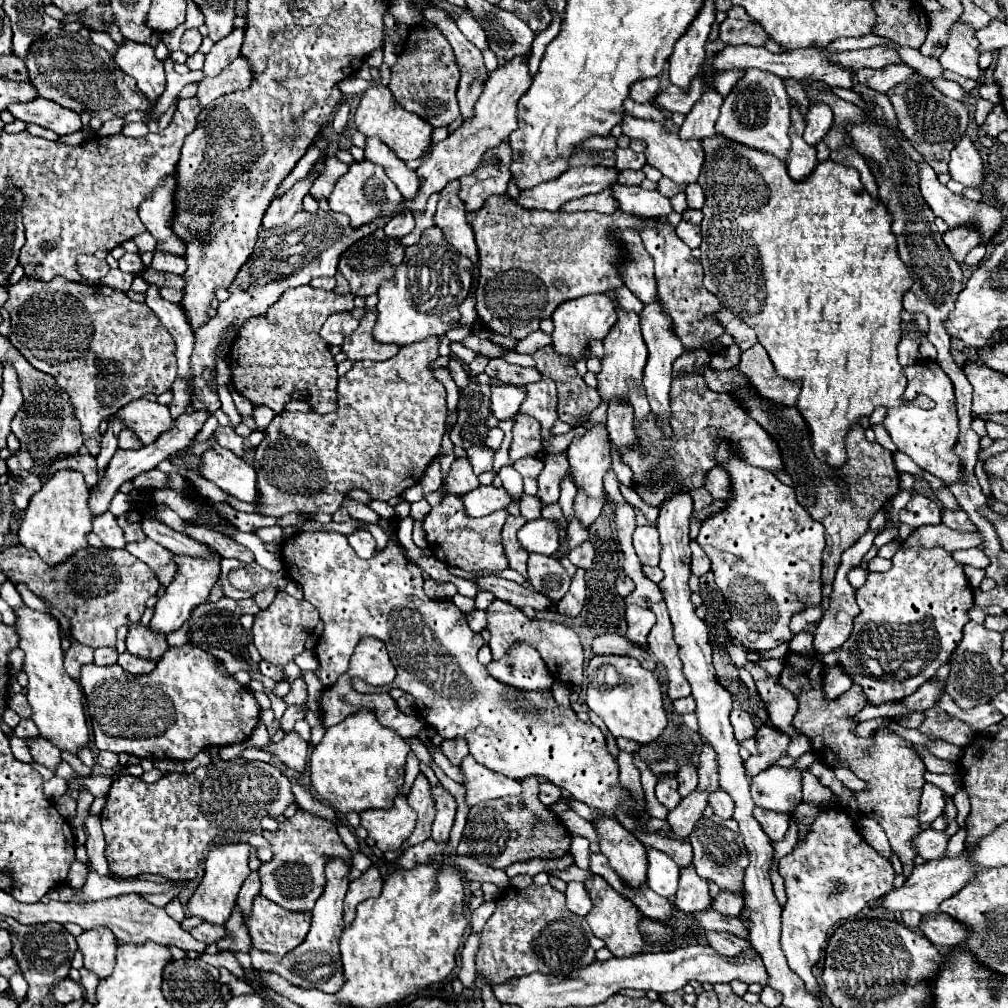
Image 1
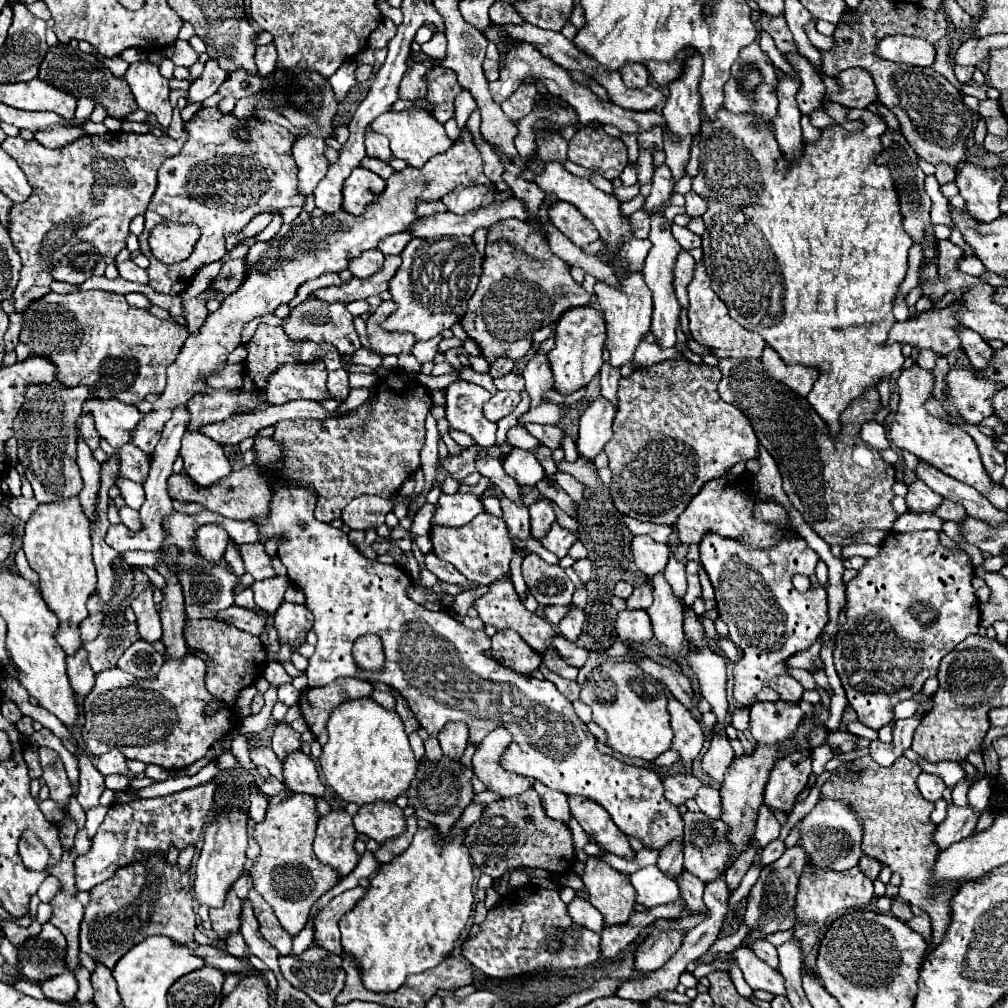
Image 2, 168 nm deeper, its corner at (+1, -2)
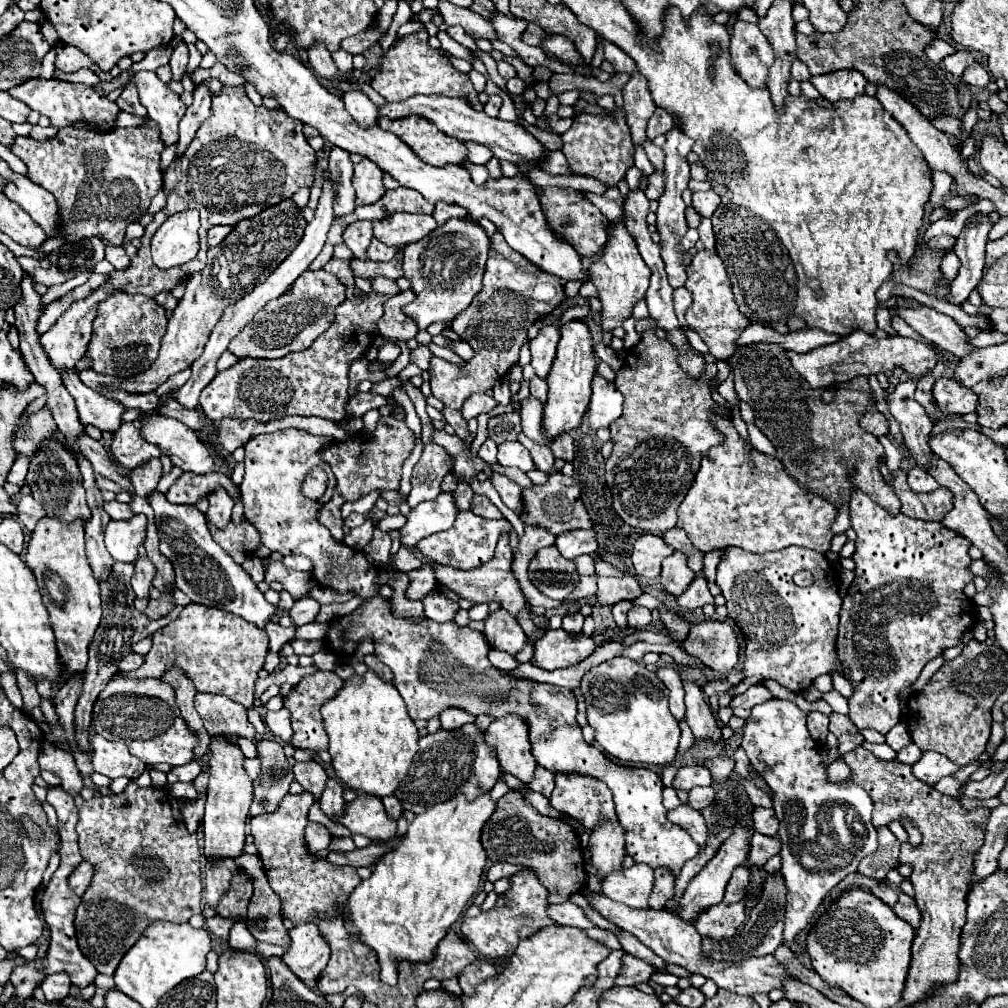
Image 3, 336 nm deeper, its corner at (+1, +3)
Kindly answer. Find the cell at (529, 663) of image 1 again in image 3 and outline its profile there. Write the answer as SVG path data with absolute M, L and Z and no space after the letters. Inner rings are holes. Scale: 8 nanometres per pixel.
M502 608L490 614L484 620L484 636L490 644L490 648L504 650L512 656L516 656L526 646L526 634L522 632L520 624Z

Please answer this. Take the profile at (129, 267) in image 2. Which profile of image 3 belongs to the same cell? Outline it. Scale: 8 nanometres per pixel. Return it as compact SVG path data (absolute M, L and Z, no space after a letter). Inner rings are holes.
M106 244L106 258L110 260L110 264L116 270L122 270L122 268L128 268L130 266L130 258L124 252L122 246L110 246L110 244Z

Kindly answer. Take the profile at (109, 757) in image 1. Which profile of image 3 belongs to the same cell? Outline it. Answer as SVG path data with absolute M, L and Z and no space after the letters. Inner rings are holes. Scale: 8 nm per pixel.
M98 734L92 738L92 752L94 752L92 758L94 770L108 778L126 776L132 780L146 770L146 764L142 760L130 756L126 744L110 742Z

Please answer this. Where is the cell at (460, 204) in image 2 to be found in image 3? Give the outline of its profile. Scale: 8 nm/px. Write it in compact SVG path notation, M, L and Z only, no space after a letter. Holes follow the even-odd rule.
M438 202L434 210L434 218L438 220L438 226L442 226L450 218L466 218L466 214L468 214L466 208L456 204L446 204L446 202Z

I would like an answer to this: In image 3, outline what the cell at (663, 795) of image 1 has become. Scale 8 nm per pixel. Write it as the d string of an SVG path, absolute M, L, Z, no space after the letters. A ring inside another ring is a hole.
M684 766L678 770L672 788L674 790L692 790L694 786L710 786L712 778L704 766Z

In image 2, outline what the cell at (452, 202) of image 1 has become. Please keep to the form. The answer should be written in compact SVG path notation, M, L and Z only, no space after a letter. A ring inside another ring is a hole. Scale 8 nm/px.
M420 201L420 203L416 205L416 213L418 213L418 217L434 215L434 213L438 213L438 211L446 211L446 205L442 205L442 201L432 201L432 203L424 203L424 201Z

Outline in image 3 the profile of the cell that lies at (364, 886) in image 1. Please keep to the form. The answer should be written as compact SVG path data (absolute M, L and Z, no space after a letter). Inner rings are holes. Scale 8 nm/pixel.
M310 922L294 926L290 930L290 938L292 944L288 952L282 956L282 960L302 982L306 982L308 988L318 992L318 988L314 988L314 980L326 968L330 958L330 946L326 938L322 936L320 928Z

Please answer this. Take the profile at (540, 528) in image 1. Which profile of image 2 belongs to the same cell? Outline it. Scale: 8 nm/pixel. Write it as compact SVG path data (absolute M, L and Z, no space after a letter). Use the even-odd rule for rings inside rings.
M558 523L552 525L550 533L540 541L548 551L552 551L556 557L566 557L570 547L578 541L578 537L574 533L570 533L568 529L560 527Z

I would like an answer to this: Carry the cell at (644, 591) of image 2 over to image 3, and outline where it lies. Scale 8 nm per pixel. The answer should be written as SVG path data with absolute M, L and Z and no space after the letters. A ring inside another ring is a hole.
M624 600L624 602L616 602L614 606L612 606L612 610L614 610L614 620L616 620L616 624L620 626L620 628L624 628L626 626L626 612L630 610L634 606L634 602L630 602L630 600Z

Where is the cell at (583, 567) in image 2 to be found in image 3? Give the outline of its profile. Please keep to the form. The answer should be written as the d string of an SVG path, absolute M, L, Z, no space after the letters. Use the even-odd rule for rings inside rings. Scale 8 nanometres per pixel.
M590 574L590 576L580 576L574 592L572 592L572 598L584 598L584 596L592 596L596 592L596 574Z

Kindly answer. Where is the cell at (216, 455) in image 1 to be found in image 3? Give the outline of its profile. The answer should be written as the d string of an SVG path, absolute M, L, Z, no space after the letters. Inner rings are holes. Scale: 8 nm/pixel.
M152 416L142 426L144 440L158 444L162 454L168 454L174 462L174 466L180 466L184 472L196 472L196 474L210 474L214 472L214 458L210 456L204 442L198 438L198 434L192 428L186 428L180 420L168 418L168 416Z

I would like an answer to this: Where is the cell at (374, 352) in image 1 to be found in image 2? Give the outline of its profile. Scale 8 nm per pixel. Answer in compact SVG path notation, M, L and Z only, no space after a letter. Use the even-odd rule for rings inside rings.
M382 301L382 305L376 309L376 313L368 319L366 323L366 333L372 343L372 351L380 355L400 355L400 353L410 353L416 337L412 333L390 333L380 327L380 323L396 311L394 301Z

